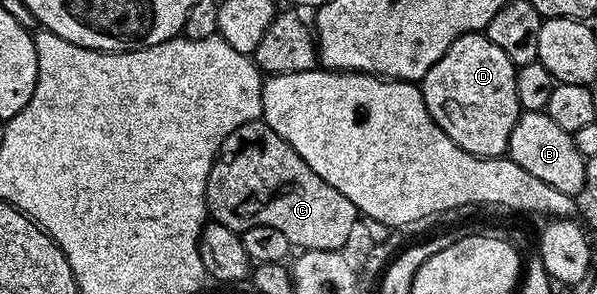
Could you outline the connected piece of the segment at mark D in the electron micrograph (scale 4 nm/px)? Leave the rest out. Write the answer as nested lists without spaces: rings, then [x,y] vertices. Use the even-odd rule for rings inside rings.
[[[469,32],[452,46],[424,74],[420,82],[424,106],[428,106],[428,114],[464,150],[473,156],[498,158],[509,149],[512,138],[512,126],[516,126],[520,115],[518,95],[516,94],[516,74],[518,68],[482,32]]]

